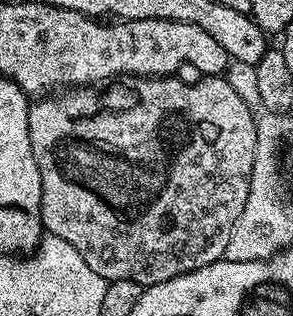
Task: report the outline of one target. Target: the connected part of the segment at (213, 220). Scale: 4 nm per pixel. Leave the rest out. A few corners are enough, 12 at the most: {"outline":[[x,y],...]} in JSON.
{"outline":[[225,76],[39,97],[42,229],[107,283],[223,261],[258,124]]}

